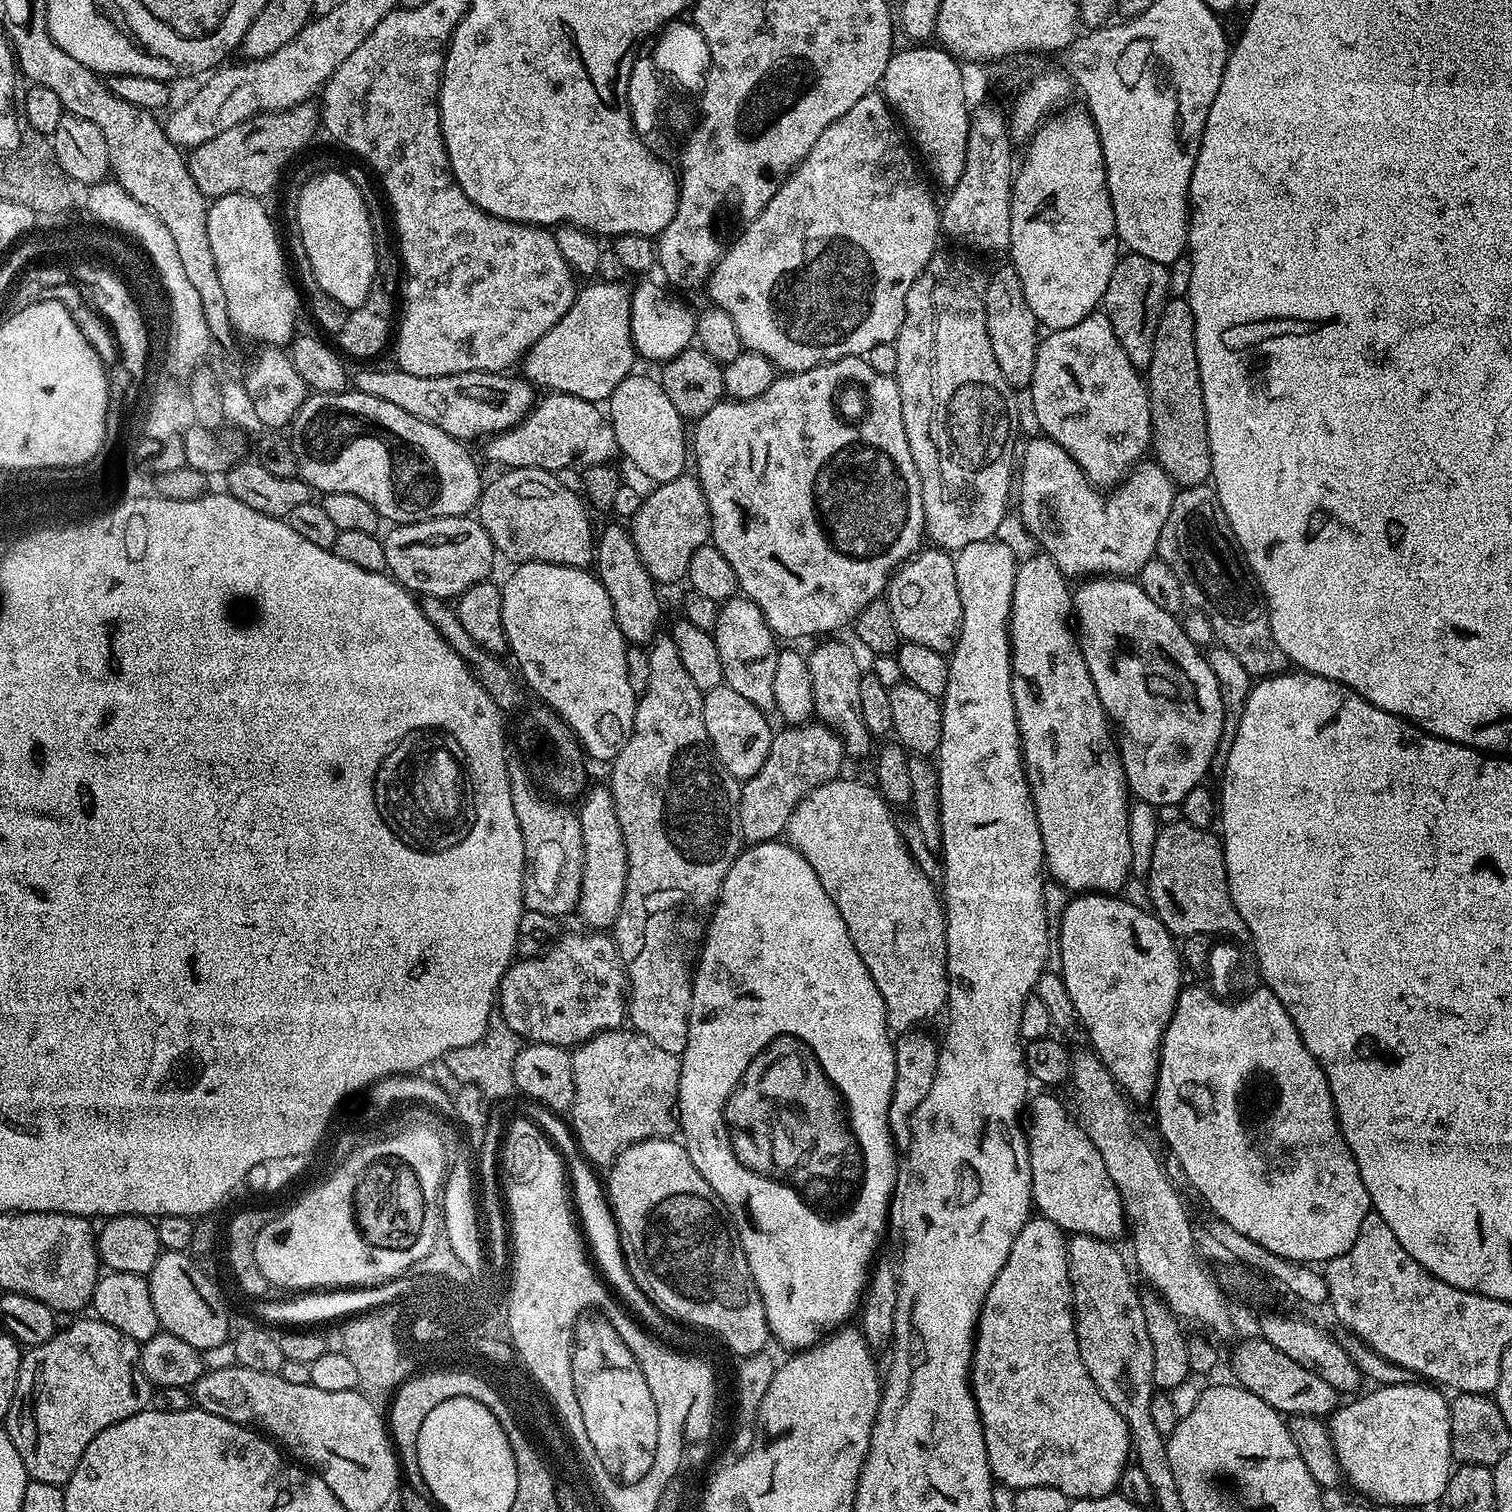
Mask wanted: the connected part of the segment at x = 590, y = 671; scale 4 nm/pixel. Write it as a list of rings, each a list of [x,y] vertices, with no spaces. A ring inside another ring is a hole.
[[[537,560],[528,564],[517,563],[513,568],[516,569],[509,574],[508,581],[503,581],[500,589],[507,651],[512,652],[516,659],[515,667],[523,683],[529,689],[532,687],[545,700],[541,701],[567,724],[581,749],[591,759],[593,756],[596,760],[610,762],[632,736],[638,697],[634,690],[630,690],[630,678],[626,678],[629,645],[622,630],[618,630],[614,606],[610,606],[606,586],[602,586],[595,571],[588,568],[547,564]]]

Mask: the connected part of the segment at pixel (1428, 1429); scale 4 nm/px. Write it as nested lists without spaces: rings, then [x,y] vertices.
[[[1428,1382],[1385,1384],[1371,1390],[1373,1392],[1365,1396],[1352,1398],[1357,1400],[1349,1404],[1341,1403],[1327,1421],[1341,1473],[1362,1495],[1369,1496],[1364,1497],[1369,1501],[1393,1504],[1396,1508],[1416,1508],[1419,1504],[1435,1505],[1443,1501],[1448,1490],[1448,1480],[1454,1471],[1450,1450],[1449,1397],[1444,1397],[1445,1393],[1439,1387]]]

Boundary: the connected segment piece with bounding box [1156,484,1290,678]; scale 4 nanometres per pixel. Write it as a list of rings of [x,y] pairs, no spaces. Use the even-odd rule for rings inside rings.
[[[1199,484],[1193,488],[1180,488],[1174,502],[1170,506],[1170,514],[1166,517],[1166,526],[1162,526],[1162,534],[1158,538],[1156,556],[1174,574],[1178,574],[1178,582],[1182,582],[1185,601],[1193,604],[1208,619],[1212,632],[1217,636],[1219,647],[1230,650],[1242,666],[1246,666],[1249,676],[1267,678],[1283,673],[1289,667],[1287,654],[1272,641],[1272,631],[1268,621],[1268,604],[1264,601],[1264,591],[1250,570],[1240,546],[1234,538],[1234,530],[1230,530],[1230,522],[1222,510],[1216,497],[1215,487]]]

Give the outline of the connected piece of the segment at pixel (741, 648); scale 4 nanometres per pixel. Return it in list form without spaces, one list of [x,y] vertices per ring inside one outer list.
[[[743,594],[723,601],[719,605],[711,634],[716,639],[718,654],[722,658],[722,674],[728,688],[754,702],[758,710],[766,714],[775,713],[774,670],[778,640],[759,606]]]

